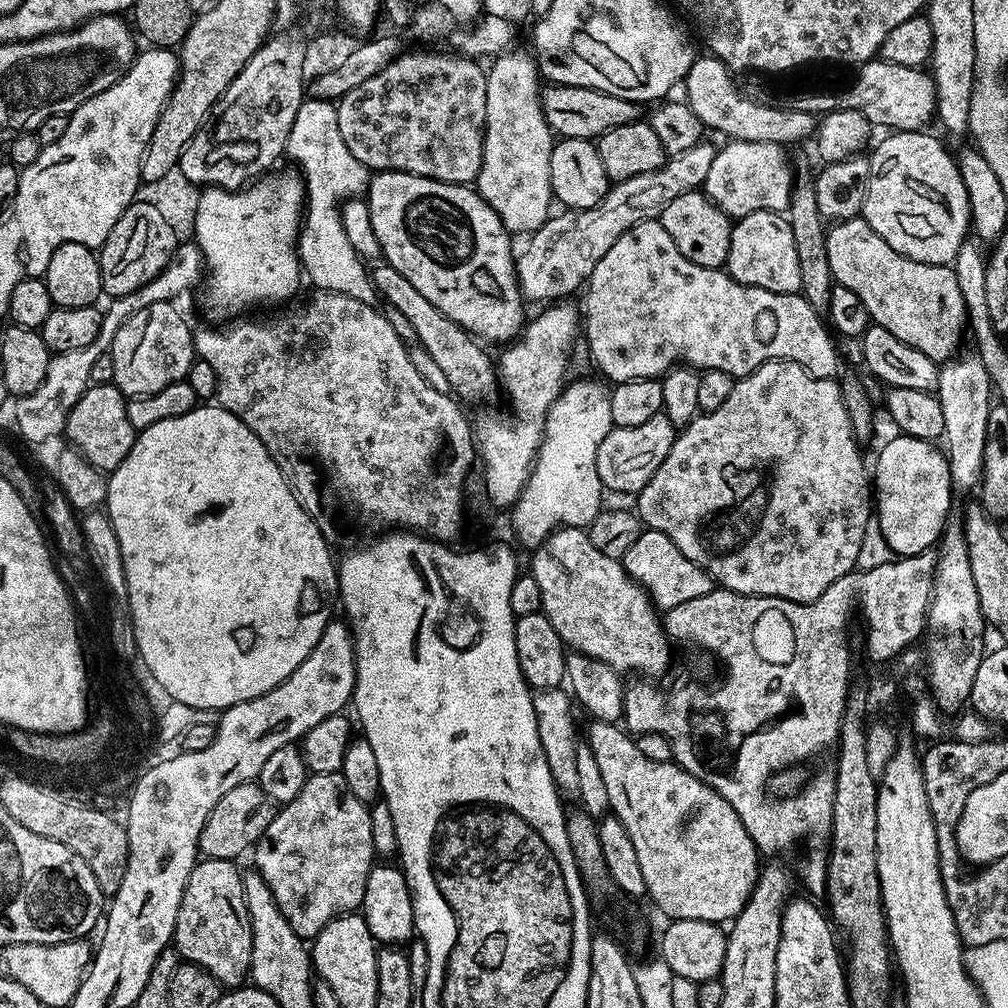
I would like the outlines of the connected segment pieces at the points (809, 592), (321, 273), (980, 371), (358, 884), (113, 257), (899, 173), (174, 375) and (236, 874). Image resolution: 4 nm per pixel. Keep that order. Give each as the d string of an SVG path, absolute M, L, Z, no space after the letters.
M768 360L758 370L748 376L737 379L734 390L730 390L730 398L718 406L713 412L700 412L696 417L679 429L674 446L670 446L670 454L666 454L666 462L658 466L654 478L646 482L646 486L635 497L635 511L647 527L662 530L690 562L702 566L711 574L719 587L729 588L732 592L747 596L769 596L770 598L786 598L794 602L814 602L826 589L838 582L846 573L857 567L856 559L864 548L864 535L868 532L868 520L874 516L874 488L870 483L870 472L864 469L864 460L860 457L861 445L854 430L850 426L850 414L842 402L839 383L835 379L823 380L811 374L792 360Z
M305 98L302 106L298 106L286 156L297 164L295 167L303 179L306 193L306 211L302 216L298 241L303 275L312 279L313 289L346 294L350 298L372 304L378 296L376 287L372 284L365 261L354 250L354 246L350 246L350 238L346 238L340 217L344 201L363 197L367 193L370 170L358 162L358 158L350 154L346 142L342 142L336 104L333 101Z
M976 354L964 355L957 355L941 367L934 393L942 406L942 444L948 458L952 491L956 494L968 492L971 488L973 491L979 485L986 454L986 422L994 403L994 389L979 357Z
M340 772L309 775L302 794L273 815L260 843L255 845L255 852L255 871L266 878L274 902L278 902L278 910L282 910L286 922L290 922L294 934L314 938L334 917L355 913L363 905L366 878L374 866L369 805L350 794L350 786L346 786Z
M133 202L127 210L114 222L114 230L106 238L106 242L98 249L100 262L100 287L108 298L125 296L138 286L146 286L170 262L178 239L169 223L158 214L154 206Z
M928 130L893 131L885 136L888 137L870 152L872 165L864 199L863 220L871 226L874 234L886 238L886 242L890 242L890 246L894 246L898 254L927 264L951 265L959 247L964 240L969 239L972 222L970 202L957 159L953 153L948 153L943 142L938 137L931 136Z
M154 302L154 306L146 306L146 310L138 310L114 334L114 342L110 349L114 362L114 378L112 383L124 393L125 397L149 396L158 394L170 382L187 380L192 361L197 359L192 347L193 329L188 328L182 313L172 302Z
M201 859L194 866L182 894L182 906L178 906L174 947L181 961L202 966L225 989L239 988L249 979L252 967L252 931L246 902L242 894L242 872L230 860Z

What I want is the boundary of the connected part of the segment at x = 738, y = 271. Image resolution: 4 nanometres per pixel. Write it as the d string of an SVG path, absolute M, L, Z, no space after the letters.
M758 210L739 217L732 226L726 271L738 282L755 288L765 288L771 292L799 293L801 286L798 250L794 250L794 230L790 230L787 215Z

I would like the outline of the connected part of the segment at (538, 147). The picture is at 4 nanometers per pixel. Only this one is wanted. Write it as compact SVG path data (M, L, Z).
M509 50L493 59L487 69L486 126L482 166L474 187L502 218L509 233L537 232L554 208L550 182L550 154L554 133L542 114L542 77L527 51Z

